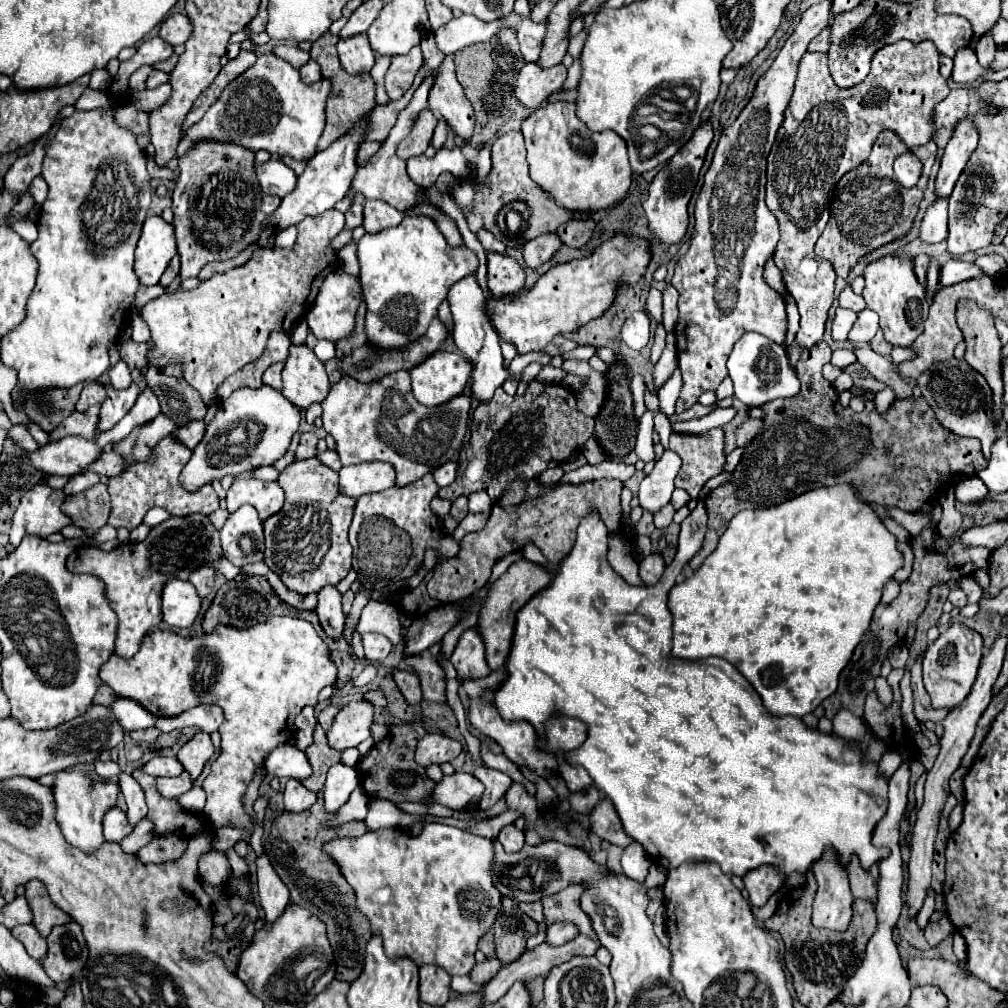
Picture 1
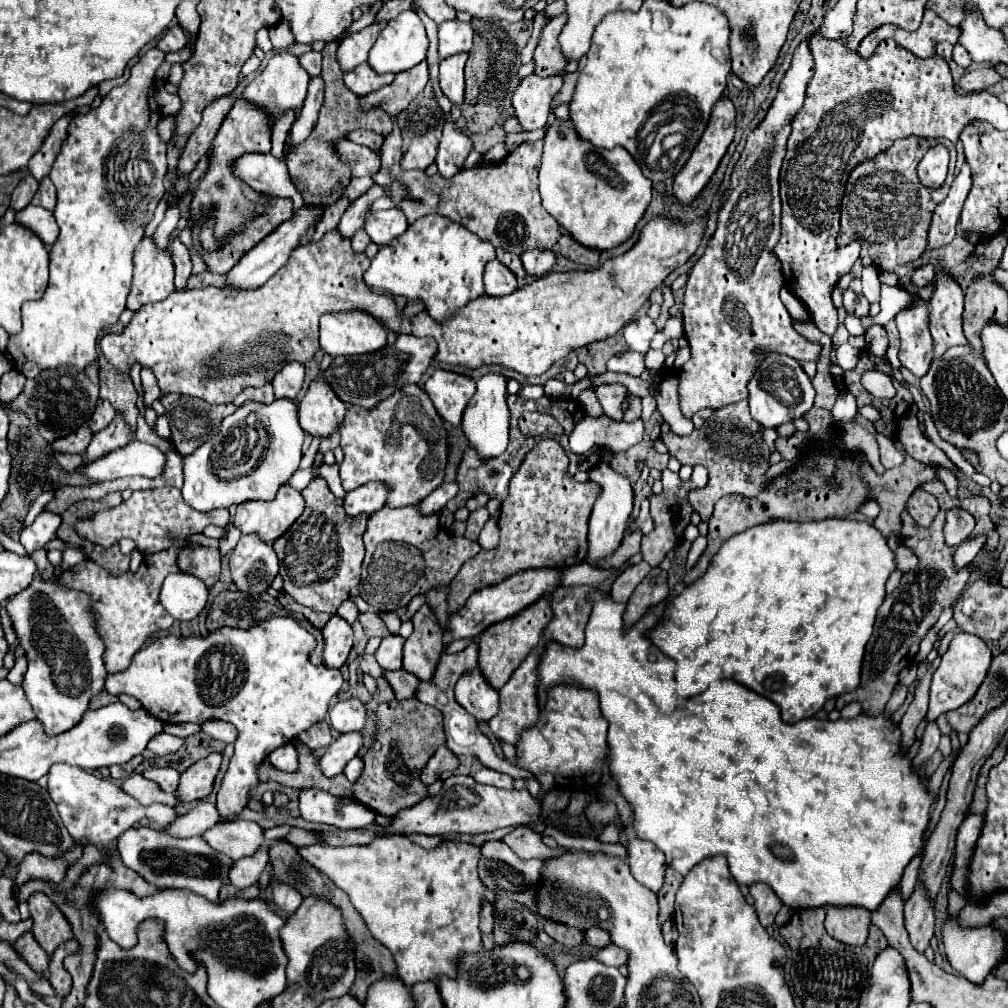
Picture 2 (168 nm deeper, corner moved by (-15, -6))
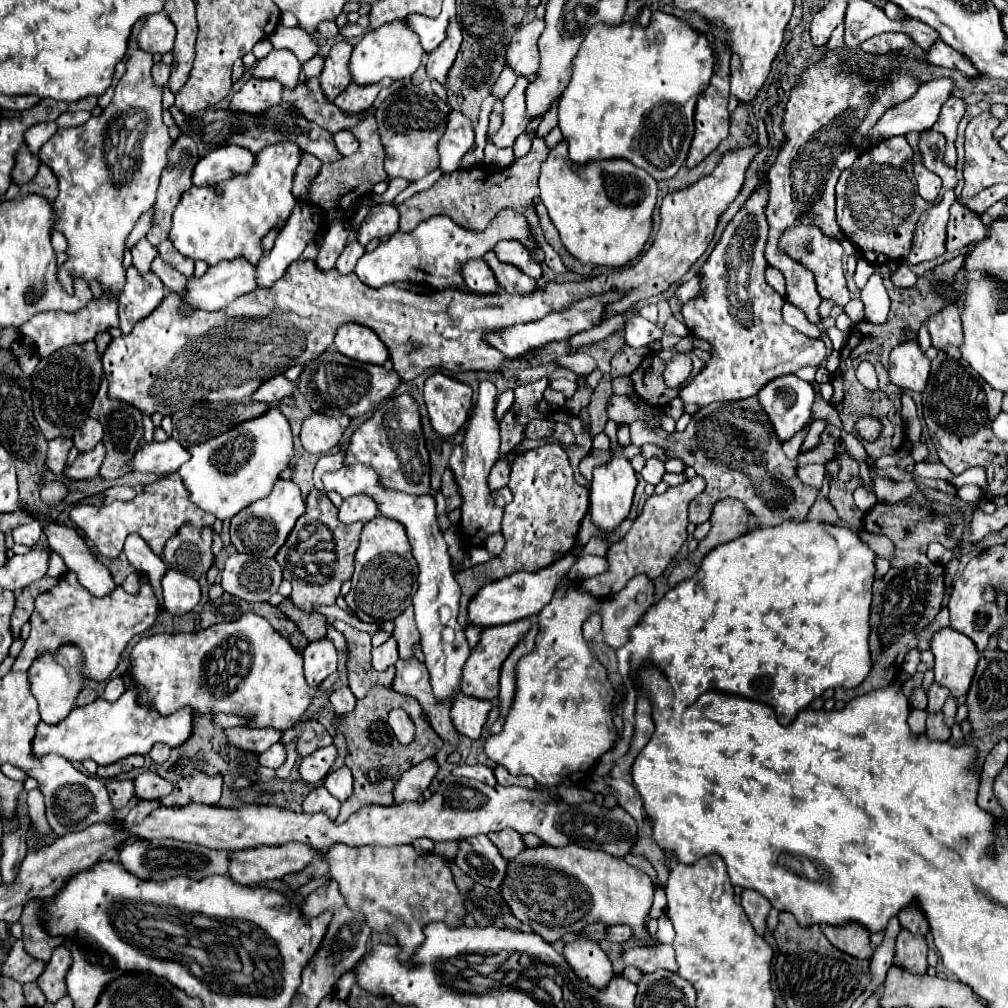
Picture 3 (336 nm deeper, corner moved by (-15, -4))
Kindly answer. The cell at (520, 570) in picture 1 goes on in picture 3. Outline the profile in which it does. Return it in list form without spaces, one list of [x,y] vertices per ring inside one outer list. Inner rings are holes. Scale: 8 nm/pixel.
[[[515,621],[511,625],[501,625],[501,627],[491,627],[485,629],[481,635],[481,641],[477,647],[471,651],[471,657],[467,659],[467,665],[463,667],[463,681],[461,681],[461,691],[469,697],[479,697],[479,699],[495,699],[499,695],[499,671],[501,663],[505,657],[511,653],[511,649],[523,639],[523,635],[529,631],[531,621]]]

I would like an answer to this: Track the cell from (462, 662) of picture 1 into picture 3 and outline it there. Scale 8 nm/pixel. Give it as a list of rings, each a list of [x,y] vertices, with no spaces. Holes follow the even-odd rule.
[[[461,693],[451,707],[451,721],[455,725],[455,731],[467,739],[479,739],[489,711],[491,701],[467,697]]]

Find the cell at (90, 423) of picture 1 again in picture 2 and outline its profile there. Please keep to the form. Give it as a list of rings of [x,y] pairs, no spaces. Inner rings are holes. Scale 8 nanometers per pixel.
[[[85,425],[85,427],[79,427],[79,431],[63,437],[63,439],[55,439],[53,449],[61,451],[61,453],[83,453],[87,449],[91,437],[93,437],[93,431]]]

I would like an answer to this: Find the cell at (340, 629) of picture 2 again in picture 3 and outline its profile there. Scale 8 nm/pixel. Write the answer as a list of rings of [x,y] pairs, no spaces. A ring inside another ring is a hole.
[[[325,637],[323,641],[309,643],[303,651],[303,667],[305,667],[305,677],[307,685],[321,685],[331,673],[337,669],[337,651],[333,643]]]

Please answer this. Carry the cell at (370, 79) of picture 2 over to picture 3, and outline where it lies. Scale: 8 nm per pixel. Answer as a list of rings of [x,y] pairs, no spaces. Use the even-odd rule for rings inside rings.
[[[383,79],[375,85],[365,85],[365,87],[359,87],[355,83],[351,83],[333,103],[341,109],[341,113],[345,115],[357,115],[357,113],[365,113],[367,109],[373,107],[373,101],[377,99],[379,91],[383,87],[389,87],[393,81],[391,79]]]

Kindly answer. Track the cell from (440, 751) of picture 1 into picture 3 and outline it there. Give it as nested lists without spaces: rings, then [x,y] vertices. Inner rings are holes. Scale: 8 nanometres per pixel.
[[[427,759],[419,765],[411,767],[407,773],[403,773],[403,777],[399,777],[399,781],[395,783],[395,789],[393,789],[395,805],[403,803],[403,801],[417,801],[421,797],[421,793],[429,787],[437,769],[439,769],[437,761]]]

